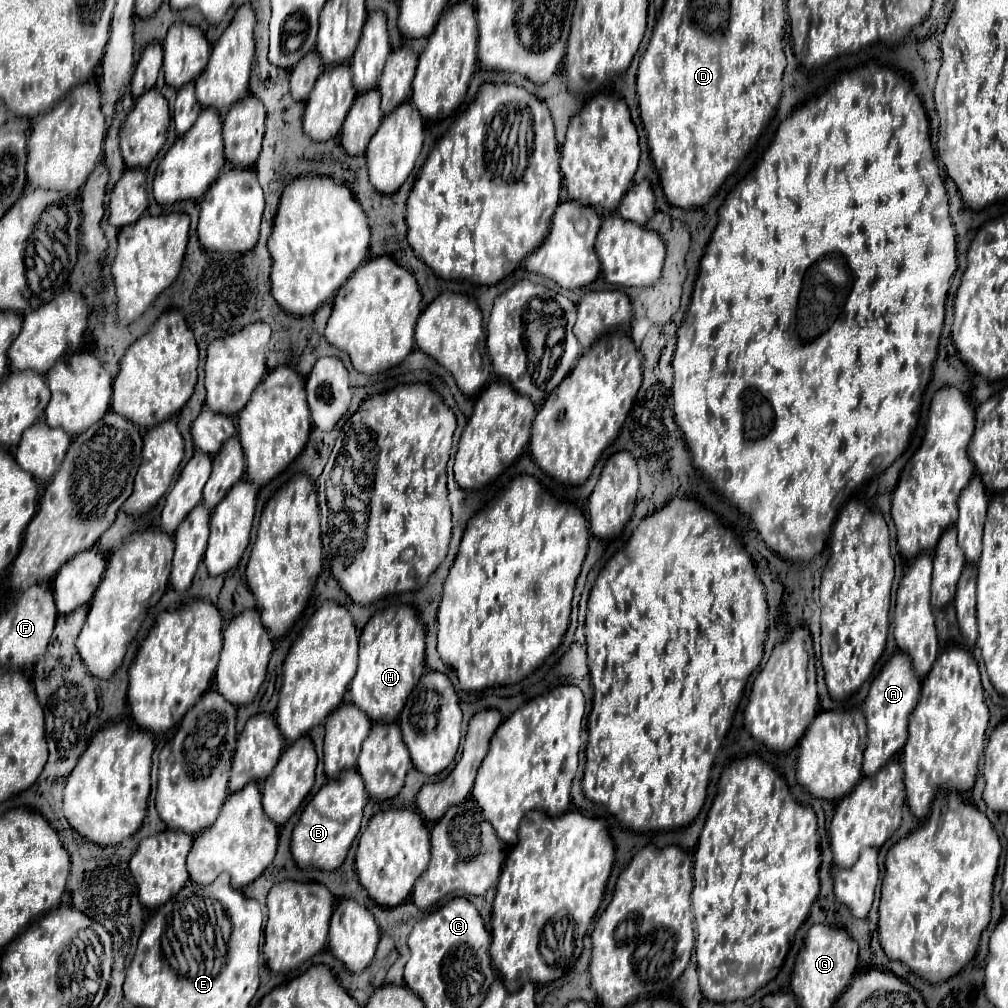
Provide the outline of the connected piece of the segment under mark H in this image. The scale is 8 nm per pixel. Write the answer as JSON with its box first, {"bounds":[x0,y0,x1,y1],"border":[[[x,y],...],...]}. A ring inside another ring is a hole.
{"bounds":[350,605,426,721],"border":[[[410,605],[378,611],[364,625],[360,635],[358,671],[350,683],[350,699],[372,721],[392,721],[402,711],[408,693],[424,673],[424,637],[426,627]]]}

